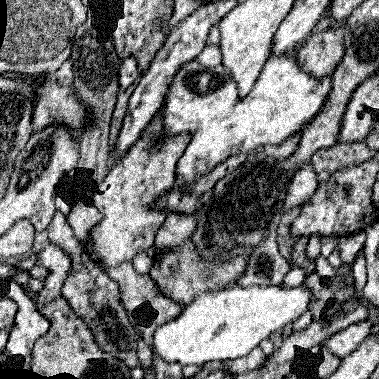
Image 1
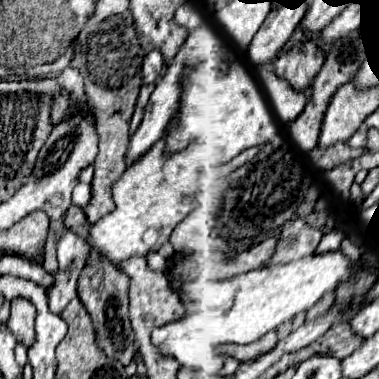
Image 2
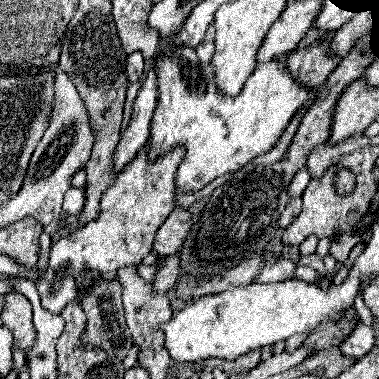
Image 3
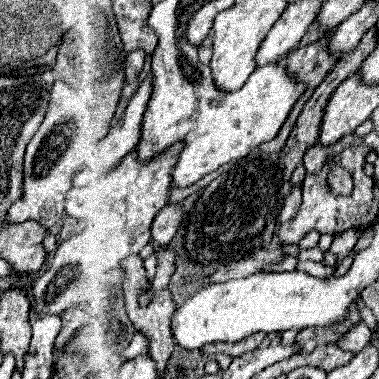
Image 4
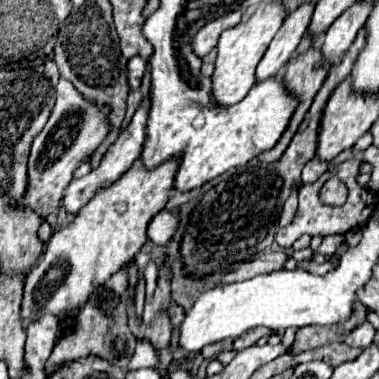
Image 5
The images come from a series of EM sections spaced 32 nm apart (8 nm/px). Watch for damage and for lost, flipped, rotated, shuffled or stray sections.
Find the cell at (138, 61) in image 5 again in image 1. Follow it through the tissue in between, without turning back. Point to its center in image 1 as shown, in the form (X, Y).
(128, 73)

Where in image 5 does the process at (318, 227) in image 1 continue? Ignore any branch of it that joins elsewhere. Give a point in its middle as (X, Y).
(313, 218)

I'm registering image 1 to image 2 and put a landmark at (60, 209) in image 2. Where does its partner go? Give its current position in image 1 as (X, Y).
(47, 218)

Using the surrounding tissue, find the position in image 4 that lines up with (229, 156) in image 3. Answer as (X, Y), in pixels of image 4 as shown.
(237, 141)

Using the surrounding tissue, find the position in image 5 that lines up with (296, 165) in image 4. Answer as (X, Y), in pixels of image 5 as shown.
(295, 175)

